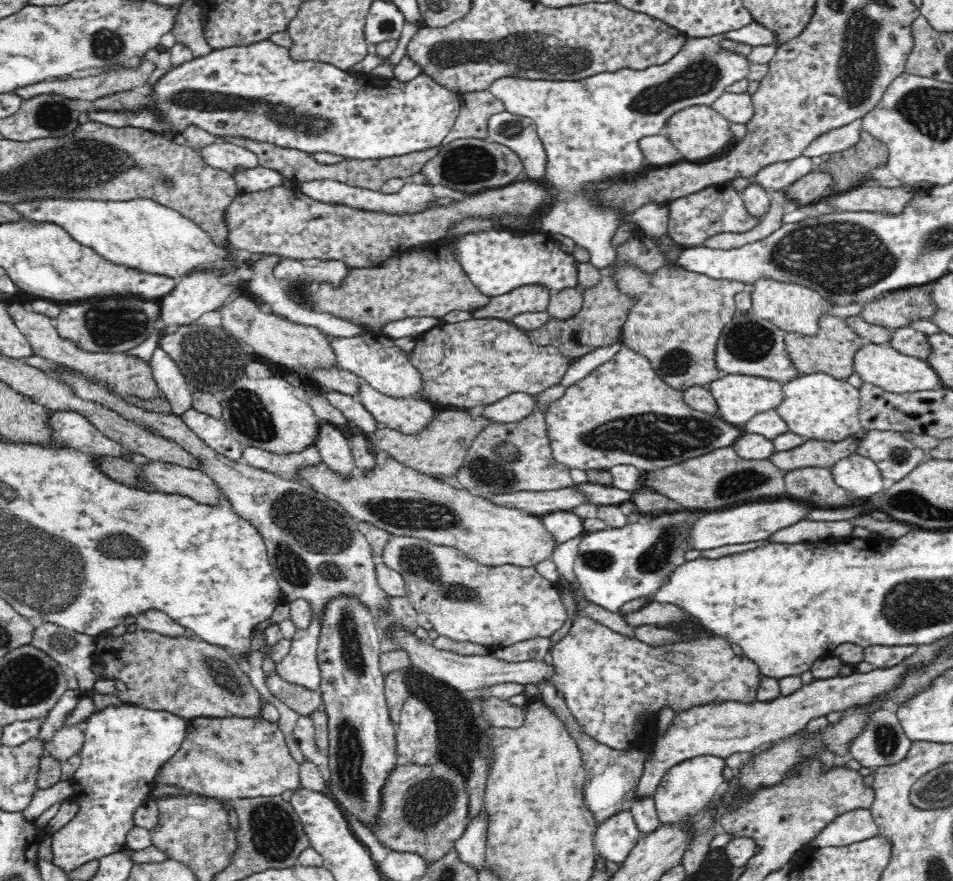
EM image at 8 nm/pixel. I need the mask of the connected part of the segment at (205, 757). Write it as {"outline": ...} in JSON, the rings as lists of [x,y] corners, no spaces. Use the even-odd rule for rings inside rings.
{"outline":[[[196,717],[186,720],[186,734],[172,758],[154,775],[154,784],[175,786],[193,794],[229,801],[237,798],[278,796],[286,790],[301,788],[300,764],[294,760],[278,724],[263,717]]]}

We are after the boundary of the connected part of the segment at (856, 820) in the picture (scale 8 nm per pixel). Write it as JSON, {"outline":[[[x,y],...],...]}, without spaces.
{"outline":[[[856,809],[837,816],[808,843],[817,848],[846,846],[879,835],[869,809]]]}

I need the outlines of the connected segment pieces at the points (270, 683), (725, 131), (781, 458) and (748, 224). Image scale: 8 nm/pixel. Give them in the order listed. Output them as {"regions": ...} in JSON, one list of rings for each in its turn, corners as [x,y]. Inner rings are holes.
{"regions":[[[[276,668],[265,676],[265,684],[274,696],[300,715],[310,715],[316,709],[324,709],[320,690],[310,690],[304,686],[290,684],[280,677]]],[[[690,106],[677,112],[666,124],[666,134],[675,148],[690,163],[706,163],[726,154],[737,139],[730,129],[731,122],[710,106]]],[[[848,437],[838,442],[825,440],[806,440],[802,446],[789,451],[772,453],[767,460],[773,462],[780,470],[786,473],[802,467],[822,467],[830,469],[841,458],[855,452],[857,437]]],[[[726,184],[707,186],[705,189],[678,197],[669,203],[669,220],[667,233],[681,246],[701,247],[704,242],[716,234],[742,234],[754,229],[759,223],[745,207],[741,193],[731,189]]]]}

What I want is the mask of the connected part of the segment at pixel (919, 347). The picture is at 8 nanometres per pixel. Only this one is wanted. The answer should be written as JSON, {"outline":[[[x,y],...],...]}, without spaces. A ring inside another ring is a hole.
{"outline":[[[912,327],[896,328],[892,332],[890,345],[898,352],[928,361],[932,354],[932,343],[928,335]]]}

